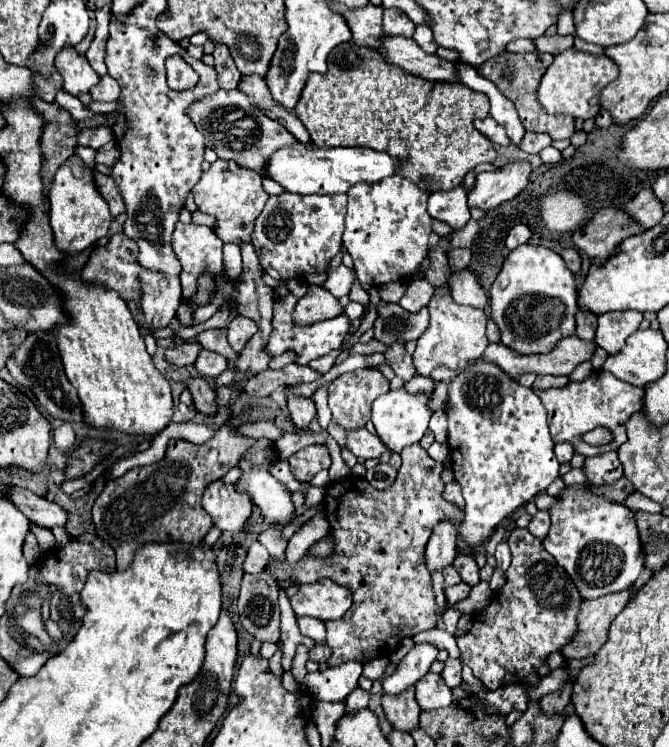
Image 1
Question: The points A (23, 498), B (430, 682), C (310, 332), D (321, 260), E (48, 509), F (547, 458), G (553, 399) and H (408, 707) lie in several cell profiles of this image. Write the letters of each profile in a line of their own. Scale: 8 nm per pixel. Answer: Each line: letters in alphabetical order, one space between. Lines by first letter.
A E
B
C
D
F
G
H

